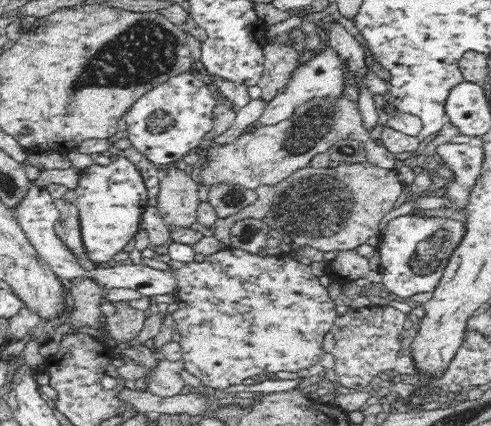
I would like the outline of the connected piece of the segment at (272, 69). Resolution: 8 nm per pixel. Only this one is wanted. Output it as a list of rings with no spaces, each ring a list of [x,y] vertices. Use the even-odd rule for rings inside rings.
[[[276,41],[263,45],[264,69],[259,79],[261,88],[260,97],[268,103],[273,100],[281,88],[287,86],[287,82],[295,68],[298,51],[293,47],[282,46]]]

